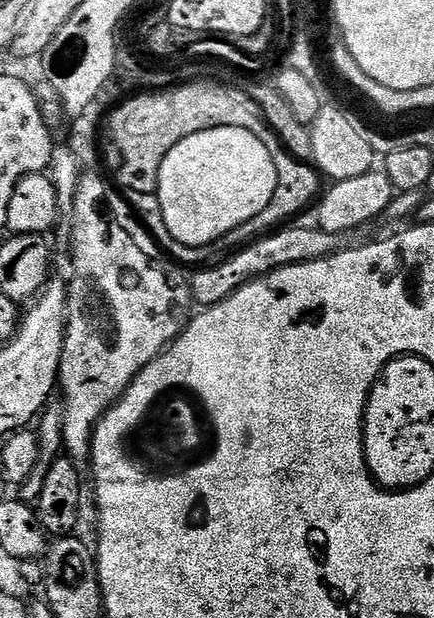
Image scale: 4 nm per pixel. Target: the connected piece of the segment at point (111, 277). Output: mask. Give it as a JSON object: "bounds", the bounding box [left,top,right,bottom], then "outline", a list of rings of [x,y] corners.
{"bounds":[58,172,185,462],"outline":[[[84,172],[75,188],[75,196],[72,198],[72,208],[75,209],[75,242],[72,243],[71,249],[75,254],[71,257],[71,269],[75,274],[69,277],[67,281],[67,337],[63,340],[63,354],[61,355],[61,363],[59,364],[58,388],[63,389],[63,401],[61,400],[61,408],[63,410],[63,447],[66,456],[74,459],[76,462],[86,462],[91,456],[91,437],[95,433],[95,426],[112,405],[122,397],[124,391],[135,382],[135,376],[138,375],[146,365],[153,363],[161,356],[164,349],[169,345],[175,344],[176,339],[183,334],[185,328],[185,316],[183,317],[183,309],[179,306],[179,281],[175,278],[175,269],[170,260],[161,252],[155,240],[151,238],[151,234],[146,229],[140,227],[120,205],[99,205],[97,201],[101,201],[103,186],[108,182],[95,173]]]}

